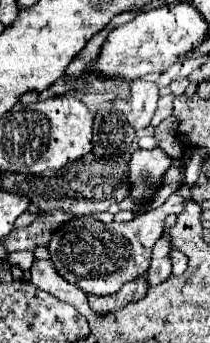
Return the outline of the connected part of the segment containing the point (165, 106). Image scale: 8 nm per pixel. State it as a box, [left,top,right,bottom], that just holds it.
[151,98,173,126]

